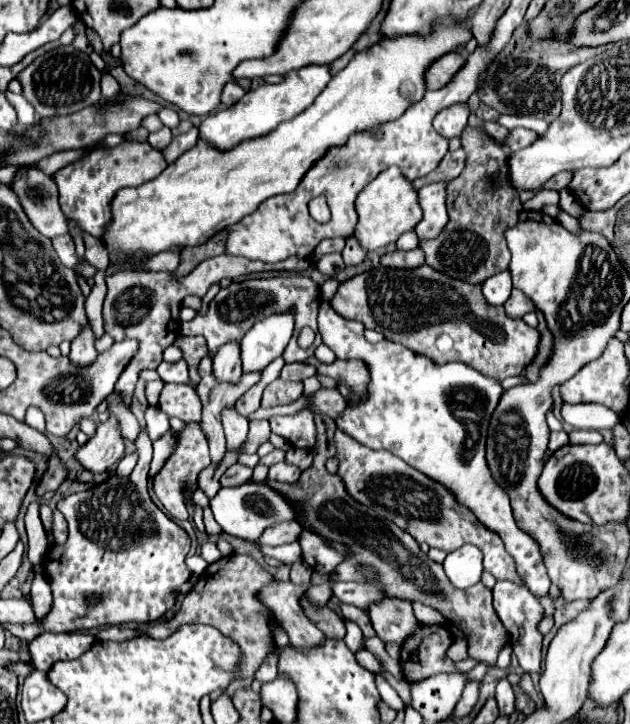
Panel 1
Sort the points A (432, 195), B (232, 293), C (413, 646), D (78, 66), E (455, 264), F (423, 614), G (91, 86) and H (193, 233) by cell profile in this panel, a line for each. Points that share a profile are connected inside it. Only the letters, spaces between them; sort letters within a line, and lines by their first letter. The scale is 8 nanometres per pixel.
A
B
C
D G
E
F
H

